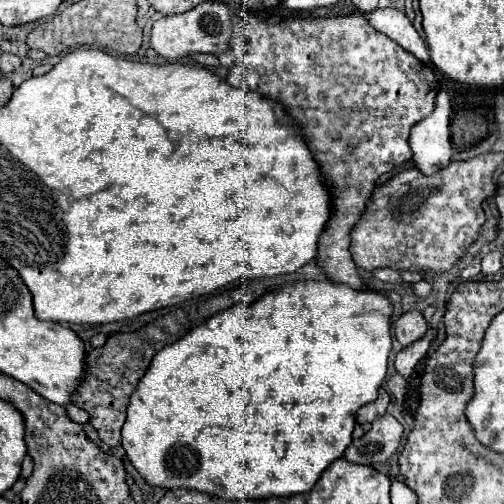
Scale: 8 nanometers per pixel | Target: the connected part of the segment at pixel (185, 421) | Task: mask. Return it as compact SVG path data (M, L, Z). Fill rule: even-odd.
M330 280L322 282L306 282L306 284L294 284L294 288L280 286L280 290L274 290L256 302L248 306L232 306L228 310L222 310L208 318L204 324L192 328L184 338L178 342L162 348L140 384L136 386L136 392L132 394L132 400L128 404L128 420L122 428L122 446L126 450L126 456L134 464L134 468L140 472L142 478L146 478L152 486L162 488L192 488L208 494L216 494L226 500L258 500L268 496L290 496L290 494L302 494L310 492L320 474L332 464L332 460L340 458L348 444L352 442L352 430L356 424L356 412L364 404L376 400L378 388L386 378L386 362L392 348L392 336L390 336L390 318L392 318L392 302L388 296L364 288L348 288L348 284L336 284Z

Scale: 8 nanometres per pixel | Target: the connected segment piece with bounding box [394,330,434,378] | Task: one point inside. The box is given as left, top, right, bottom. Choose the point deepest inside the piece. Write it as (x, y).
(406, 360)

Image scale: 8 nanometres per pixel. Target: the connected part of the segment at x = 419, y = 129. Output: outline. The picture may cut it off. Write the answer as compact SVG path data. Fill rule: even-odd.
M446 90L438 92L434 112L412 128L410 148L414 152L412 160L420 172L432 174L450 162L450 98Z

